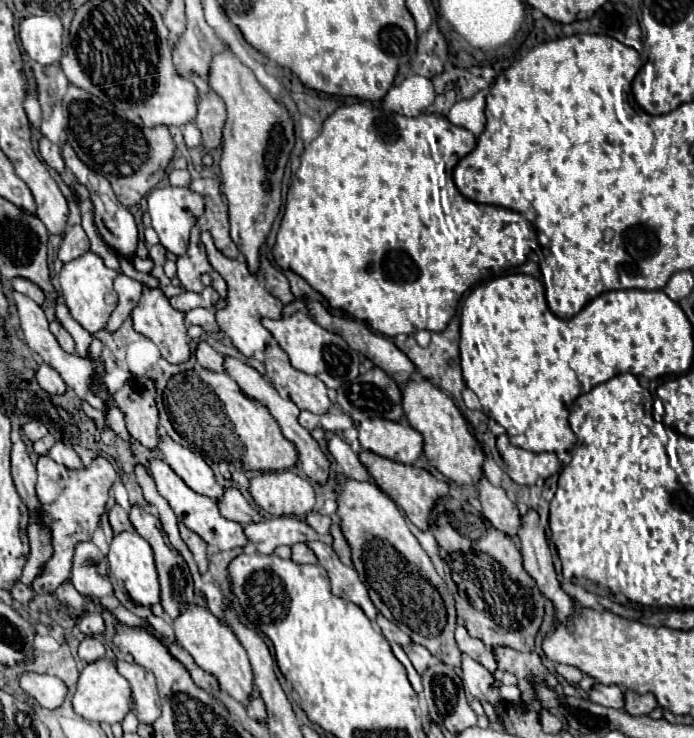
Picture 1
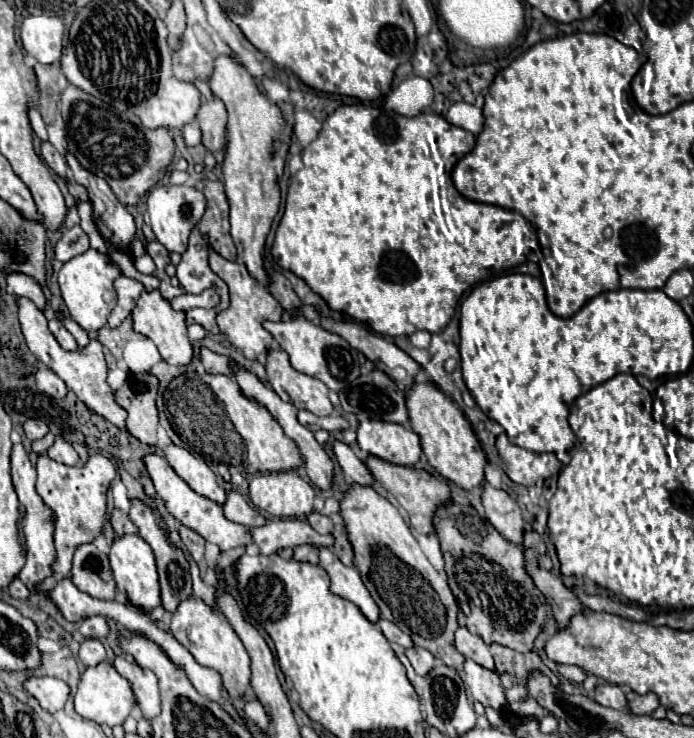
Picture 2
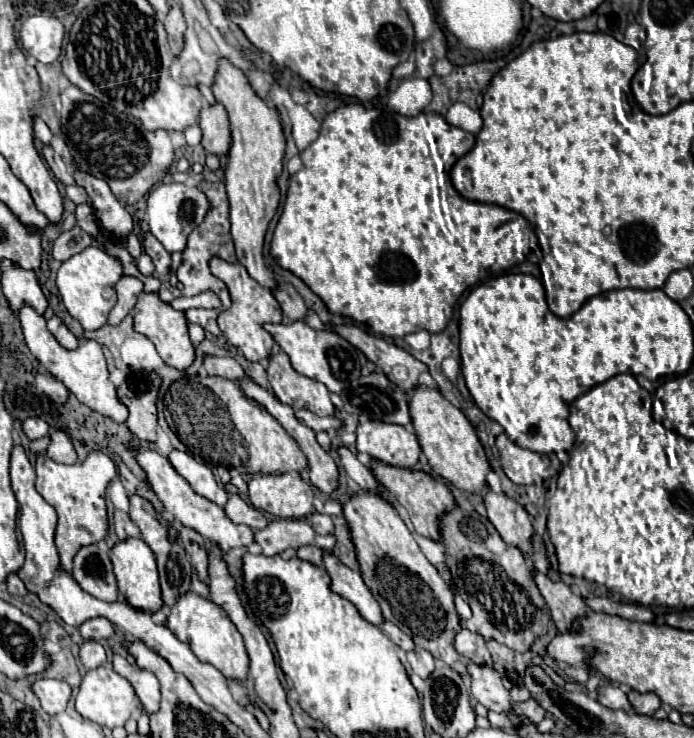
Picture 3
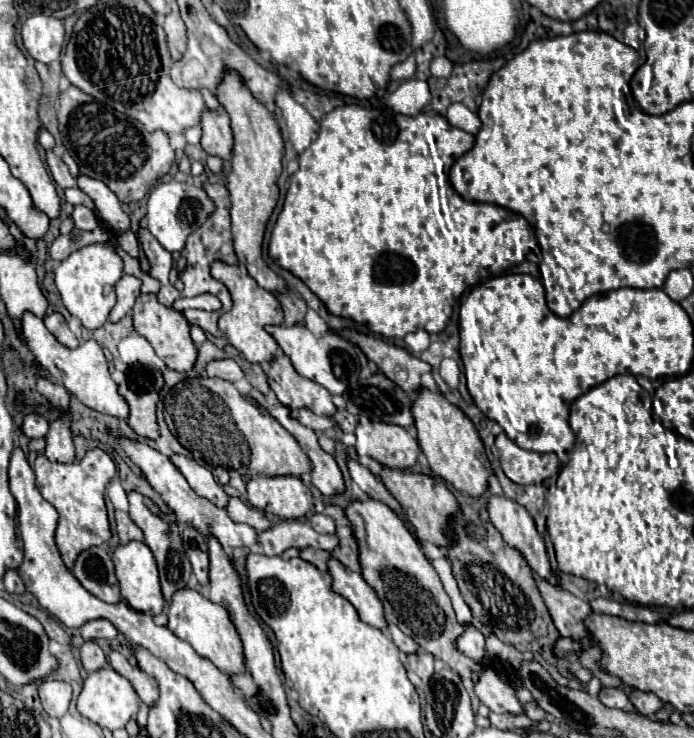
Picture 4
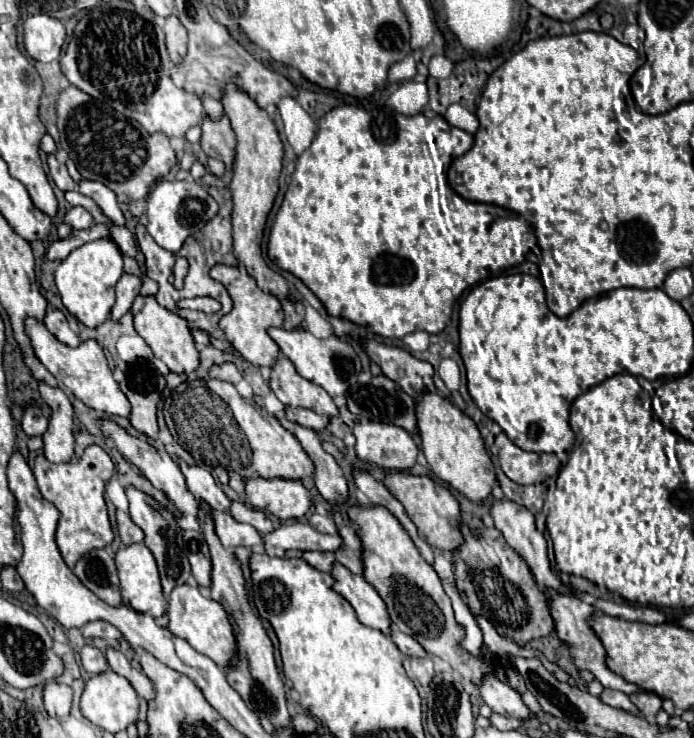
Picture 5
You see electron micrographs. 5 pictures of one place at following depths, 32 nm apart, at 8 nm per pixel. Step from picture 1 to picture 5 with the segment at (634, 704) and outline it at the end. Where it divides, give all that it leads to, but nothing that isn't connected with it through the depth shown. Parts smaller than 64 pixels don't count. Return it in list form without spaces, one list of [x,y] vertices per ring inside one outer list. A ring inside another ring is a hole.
[[[636,692],[636,694],[630,694],[630,700],[638,706],[638,710],[642,712],[642,716],[648,722],[654,722],[654,716],[658,714],[658,710],[662,706],[662,700],[656,694],[652,694],[652,692]]]

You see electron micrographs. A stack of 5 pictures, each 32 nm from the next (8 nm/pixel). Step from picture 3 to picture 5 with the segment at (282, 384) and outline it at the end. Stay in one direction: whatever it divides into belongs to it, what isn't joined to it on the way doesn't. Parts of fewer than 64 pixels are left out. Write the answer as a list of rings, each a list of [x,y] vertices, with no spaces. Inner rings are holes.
[[[278,356],[274,368],[272,368],[272,378],[270,378],[270,388],[274,390],[276,398],[292,408],[308,408],[320,416],[338,416],[338,408],[330,394],[312,384],[310,380],[302,378],[294,364],[286,356]]]

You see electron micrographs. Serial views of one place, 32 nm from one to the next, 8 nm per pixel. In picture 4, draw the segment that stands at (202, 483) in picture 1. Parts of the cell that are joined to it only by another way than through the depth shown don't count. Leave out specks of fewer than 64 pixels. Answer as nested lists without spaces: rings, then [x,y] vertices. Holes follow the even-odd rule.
[[[172,454],[170,458],[172,458],[172,462],[176,464],[176,468],[182,472],[182,476],[188,480],[190,488],[192,488],[198,496],[210,500],[210,502],[212,502],[214,506],[218,506],[218,508],[226,508],[226,506],[228,506],[228,494],[226,494],[226,492],[222,490],[222,486],[214,480],[214,476],[212,476],[212,472],[210,472],[208,468],[204,468],[204,466],[200,466],[198,462],[188,460],[188,458],[180,456],[180,454]]]

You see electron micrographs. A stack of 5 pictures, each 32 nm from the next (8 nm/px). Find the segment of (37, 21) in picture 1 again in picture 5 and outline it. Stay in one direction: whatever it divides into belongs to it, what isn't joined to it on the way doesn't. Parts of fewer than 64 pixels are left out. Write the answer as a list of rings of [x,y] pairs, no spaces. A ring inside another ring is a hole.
[[[38,14],[24,22],[24,46],[26,52],[38,62],[58,60],[66,40],[64,24],[52,16]]]

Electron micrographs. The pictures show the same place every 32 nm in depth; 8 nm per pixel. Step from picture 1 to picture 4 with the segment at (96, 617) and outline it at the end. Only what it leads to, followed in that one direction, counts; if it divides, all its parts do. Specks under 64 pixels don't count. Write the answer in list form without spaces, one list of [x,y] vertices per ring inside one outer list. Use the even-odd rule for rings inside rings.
[[[90,620],[80,628],[80,634],[84,640],[96,640],[96,638],[112,640],[118,636],[118,630],[112,624],[108,624],[108,620]]]

